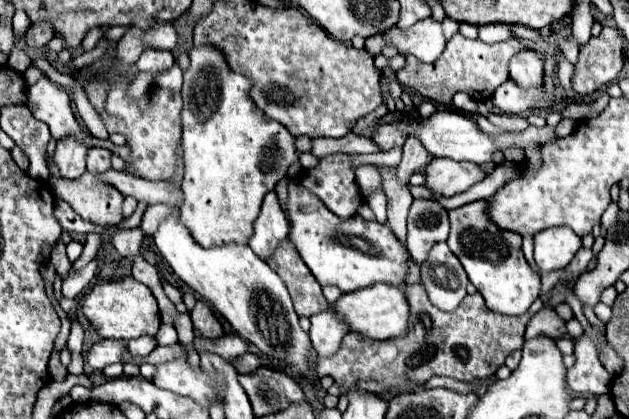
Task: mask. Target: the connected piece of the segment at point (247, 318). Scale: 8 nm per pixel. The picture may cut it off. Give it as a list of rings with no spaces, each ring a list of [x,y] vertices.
[[[173,209],[165,221],[161,221],[157,233],[153,235],[153,241],[159,249],[159,253],[165,257],[165,261],[171,265],[173,273],[181,277],[195,293],[199,293],[203,299],[211,301],[213,307],[231,323],[231,327],[249,343],[253,343],[261,353],[267,357],[279,359],[287,363],[293,373],[307,373],[309,371],[309,349],[311,341],[309,335],[299,327],[299,317],[293,309],[289,291],[281,277],[263,261],[259,259],[249,245],[237,245],[237,243],[225,243],[225,245],[213,245],[209,249],[201,247],[197,241],[193,241],[193,235],[185,225],[179,221],[179,209]]]

